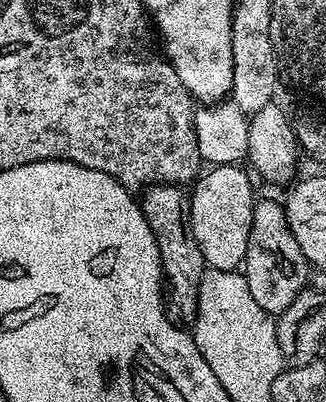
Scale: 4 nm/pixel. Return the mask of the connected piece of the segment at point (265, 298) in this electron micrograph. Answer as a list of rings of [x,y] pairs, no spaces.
[[[260,198],[256,202],[252,213],[252,228],[249,229],[248,248],[245,249],[244,259],[241,264],[241,273],[247,279],[249,293],[257,300],[257,305],[265,309],[267,314],[278,317],[302,293],[309,283],[309,264],[305,253],[301,253],[301,245],[293,237],[289,229],[287,213],[282,202],[274,203],[271,199]]]

